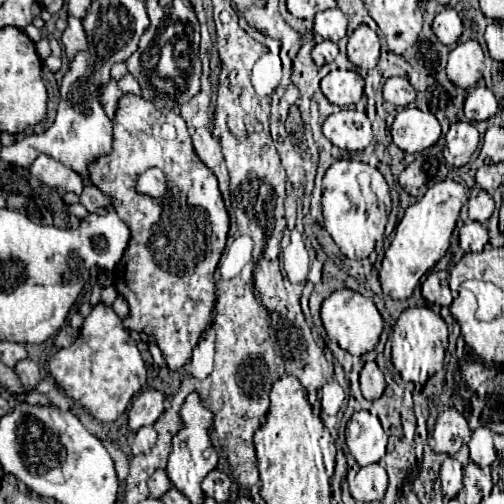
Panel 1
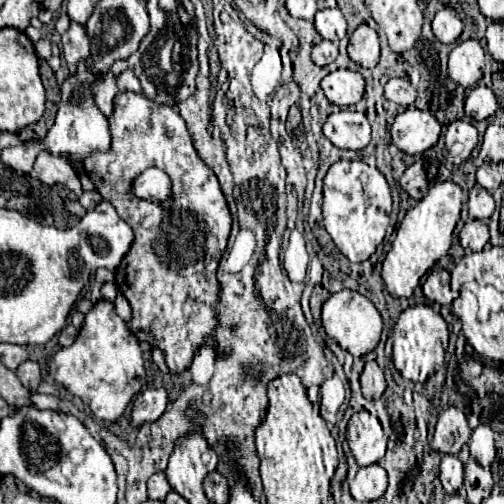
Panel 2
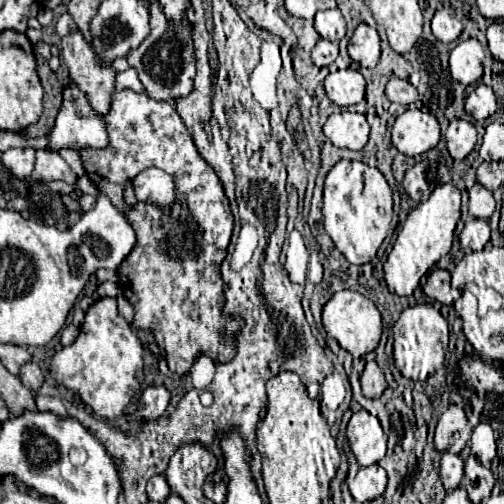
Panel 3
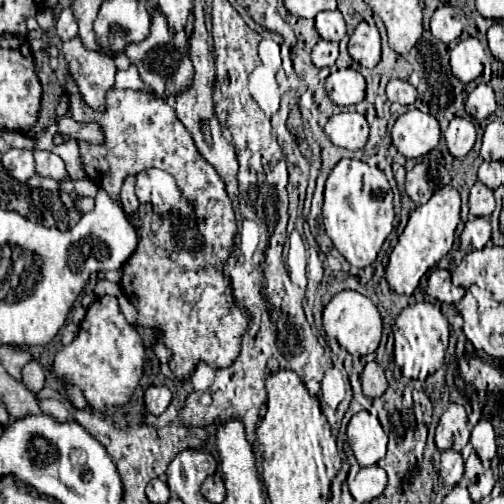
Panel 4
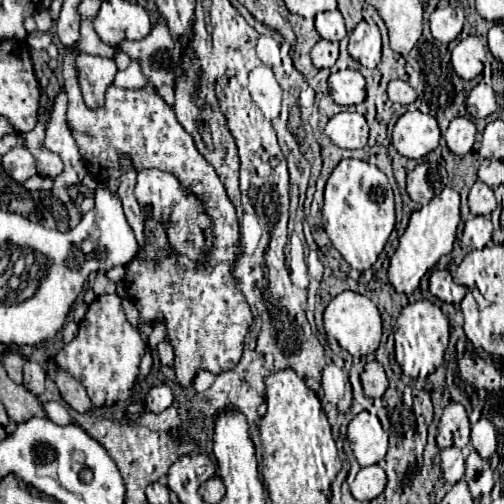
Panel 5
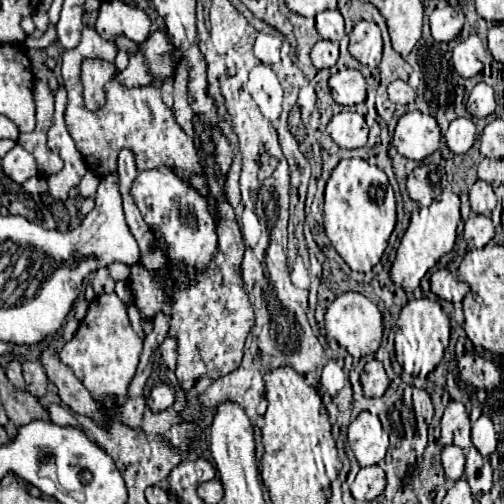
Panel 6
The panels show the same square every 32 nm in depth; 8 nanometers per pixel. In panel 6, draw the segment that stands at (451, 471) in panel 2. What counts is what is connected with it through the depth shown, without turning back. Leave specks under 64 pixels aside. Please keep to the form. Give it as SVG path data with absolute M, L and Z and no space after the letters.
M444 446L442 450L442 466L448 480L458 480L464 474L464 450L460 446Z

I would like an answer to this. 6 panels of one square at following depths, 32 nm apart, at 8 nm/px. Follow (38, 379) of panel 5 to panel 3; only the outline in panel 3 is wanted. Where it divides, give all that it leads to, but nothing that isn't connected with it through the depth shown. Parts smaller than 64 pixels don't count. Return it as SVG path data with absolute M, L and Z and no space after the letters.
M28 362L22 366L22 384L26 388L30 388L32 392L38 392L40 386L44 384L44 376L42 376L42 370L36 362Z

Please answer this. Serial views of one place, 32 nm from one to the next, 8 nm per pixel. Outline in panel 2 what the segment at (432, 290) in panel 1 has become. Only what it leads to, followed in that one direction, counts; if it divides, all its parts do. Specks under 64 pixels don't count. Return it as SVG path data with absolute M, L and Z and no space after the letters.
M432 270L422 286L424 296L438 304L452 304L459 293L450 290L450 274L446 270Z

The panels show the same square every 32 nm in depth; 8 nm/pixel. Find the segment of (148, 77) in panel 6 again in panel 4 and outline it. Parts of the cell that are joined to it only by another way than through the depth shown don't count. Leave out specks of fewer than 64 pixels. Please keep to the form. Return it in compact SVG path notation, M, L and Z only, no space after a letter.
M130 64L128 70L116 74L116 84L114 84L114 88L120 88L120 90L126 90L126 88L130 88L130 90L144 90L146 86L144 86L144 82L142 82L142 78L140 78L138 68L136 68L134 64Z

